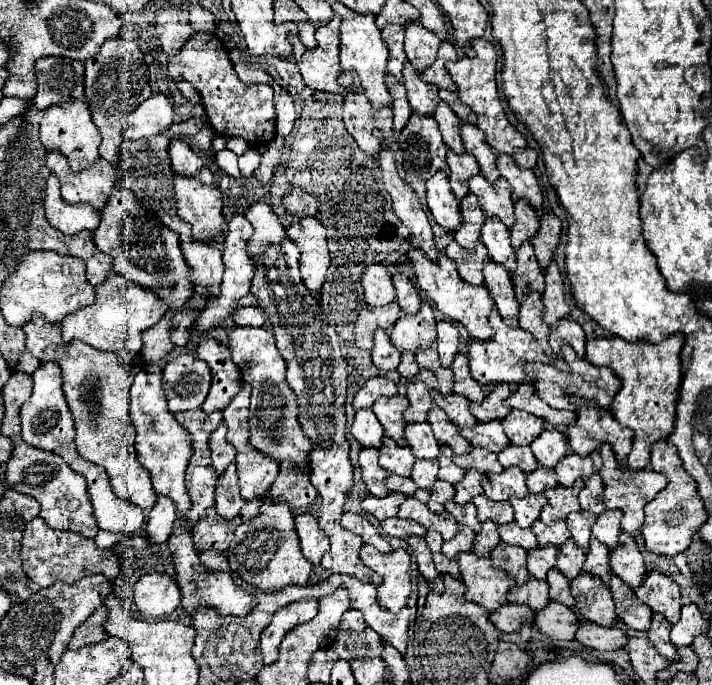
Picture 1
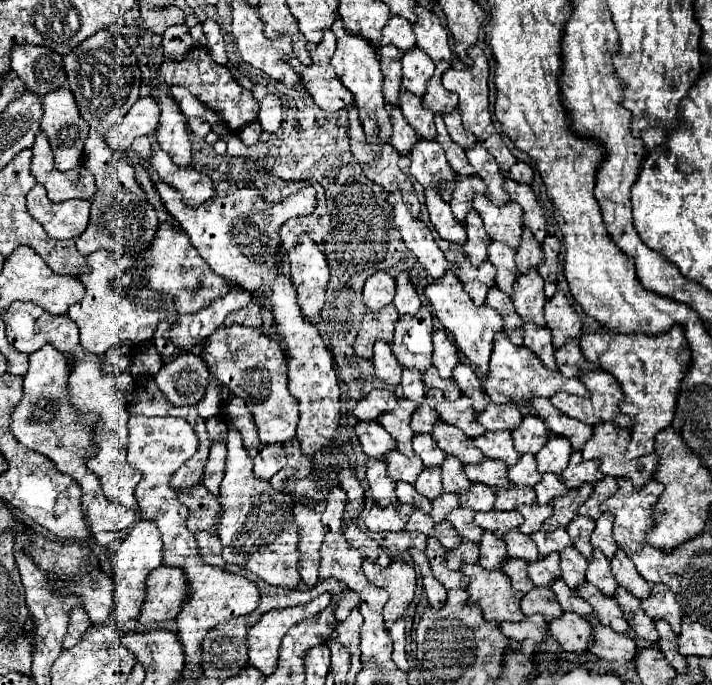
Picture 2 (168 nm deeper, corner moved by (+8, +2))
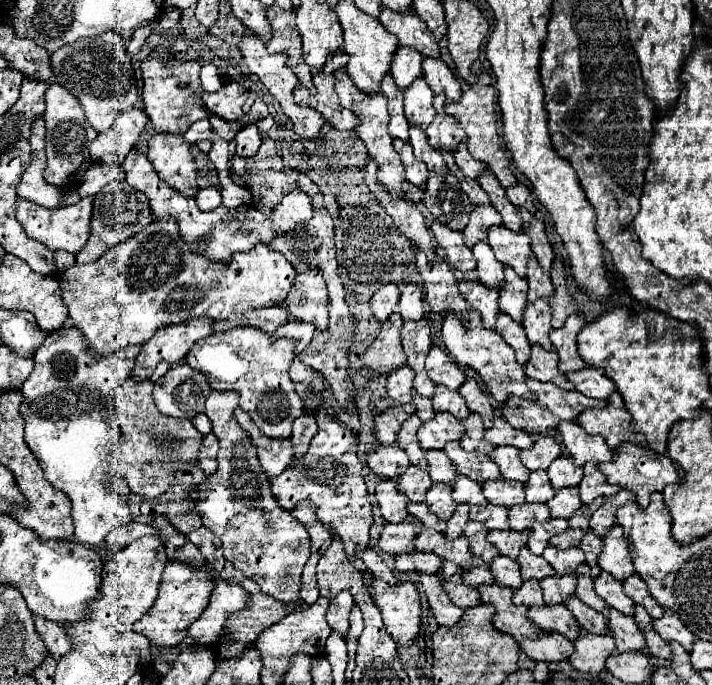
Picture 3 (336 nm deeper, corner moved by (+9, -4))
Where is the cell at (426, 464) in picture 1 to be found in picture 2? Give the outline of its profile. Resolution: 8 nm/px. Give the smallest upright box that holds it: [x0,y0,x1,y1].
[414,467,442,501]

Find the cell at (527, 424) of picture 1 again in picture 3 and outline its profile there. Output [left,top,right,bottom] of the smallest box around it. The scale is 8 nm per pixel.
[521,435,561,471]

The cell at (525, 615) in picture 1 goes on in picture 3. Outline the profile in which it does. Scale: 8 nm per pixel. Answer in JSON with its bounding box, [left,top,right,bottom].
[521,633,573,661]

